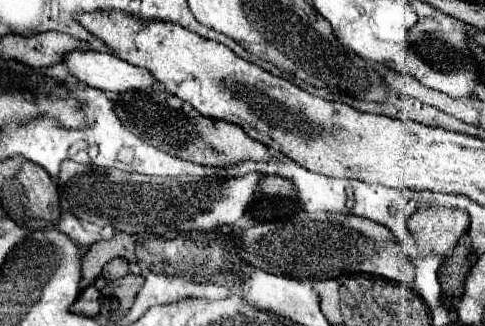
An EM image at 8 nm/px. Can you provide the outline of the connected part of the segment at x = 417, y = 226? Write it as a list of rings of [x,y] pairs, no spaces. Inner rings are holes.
[[[431,208],[417,210],[409,218],[409,232],[419,256],[449,254],[469,228],[469,216],[463,210]]]

